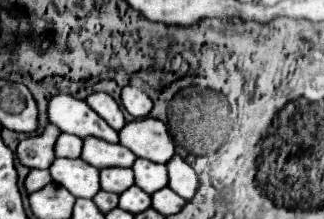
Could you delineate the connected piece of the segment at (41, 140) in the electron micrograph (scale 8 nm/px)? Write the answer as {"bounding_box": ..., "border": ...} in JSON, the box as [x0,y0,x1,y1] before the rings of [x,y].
{"bounding_box":[16,124,62,170],"border":[[[48,124],[44,134],[24,138],[16,150],[20,162],[28,168],[42,168],[42,170],[50,168],[54,158],[56,158],[54,156],[54,144],[56,144],[60,134],[62,134],[62,130],[58,126]]]}

